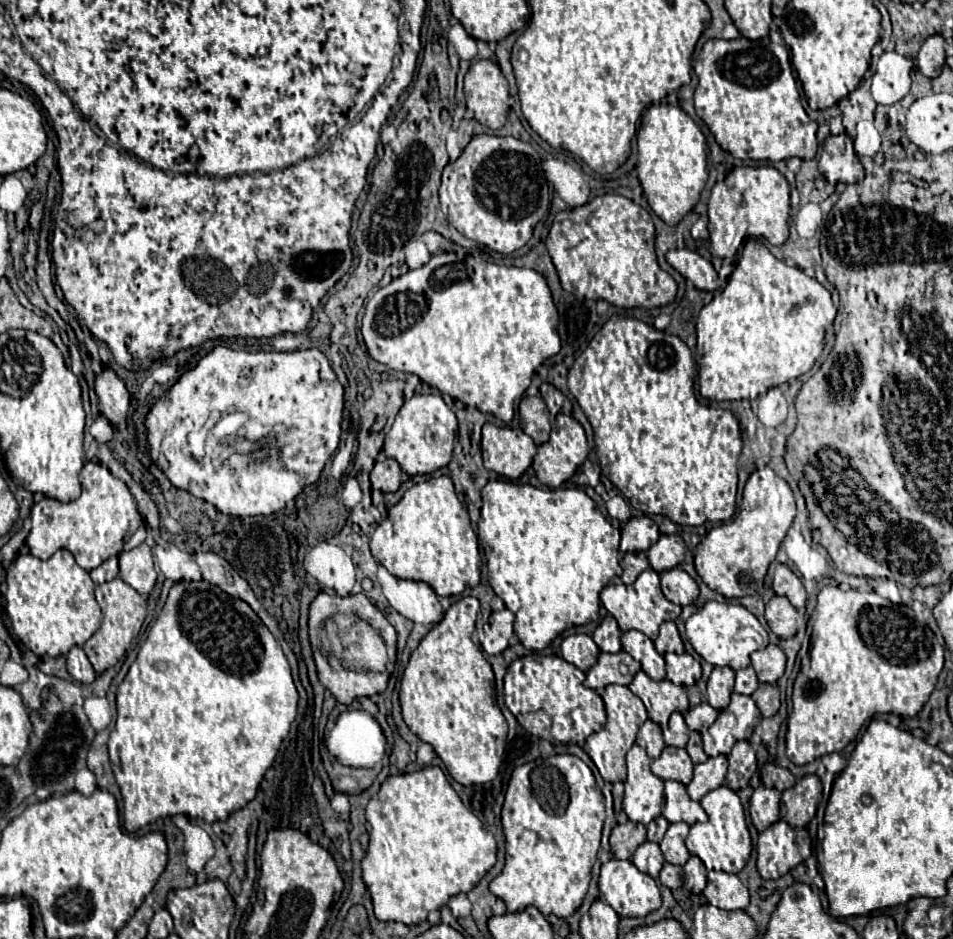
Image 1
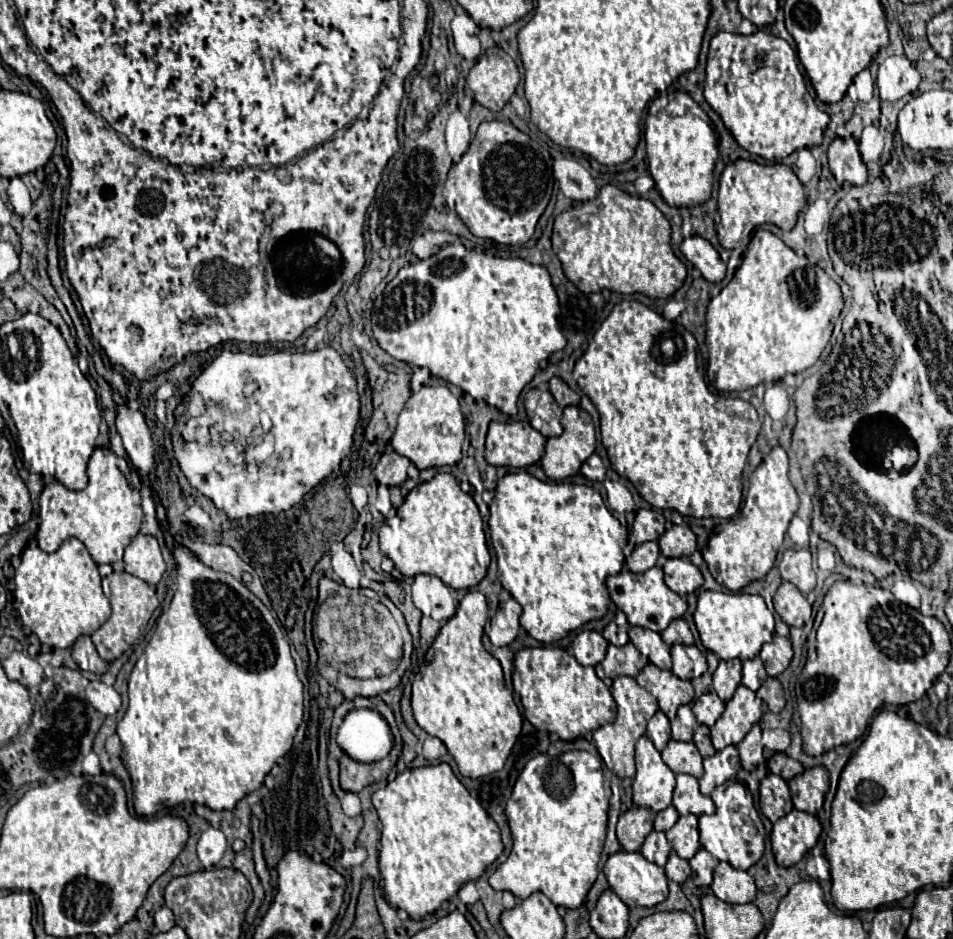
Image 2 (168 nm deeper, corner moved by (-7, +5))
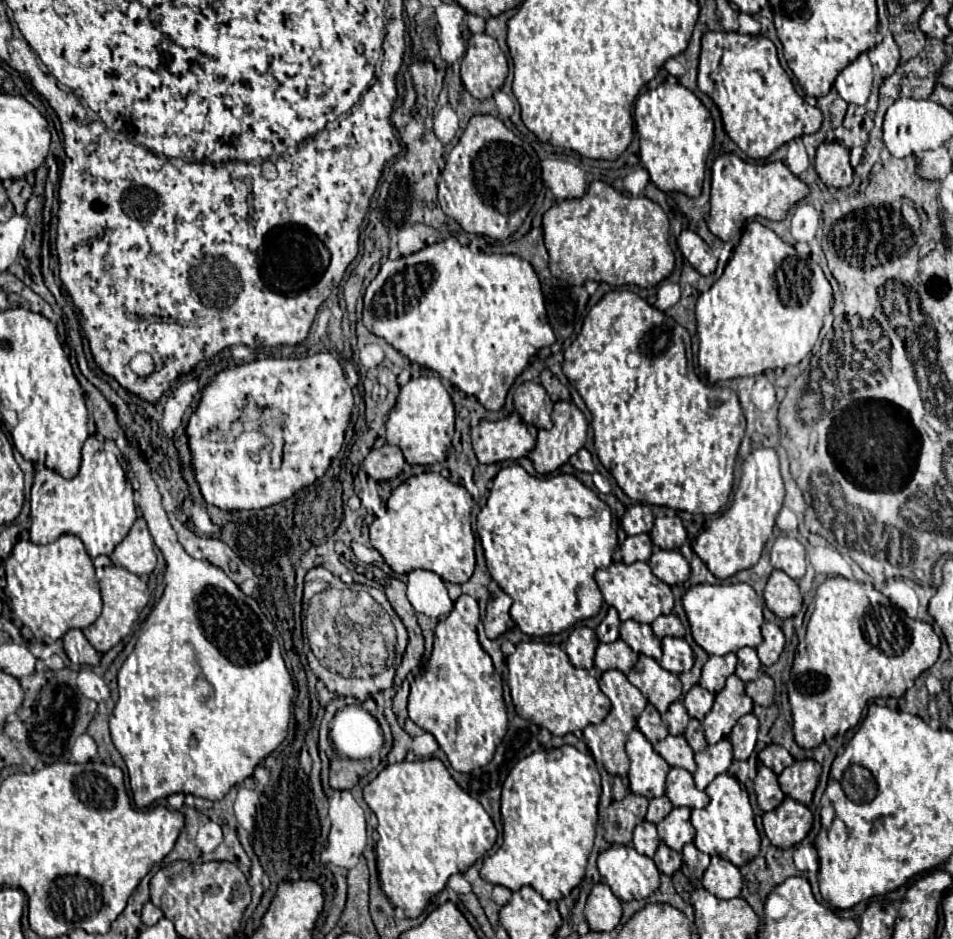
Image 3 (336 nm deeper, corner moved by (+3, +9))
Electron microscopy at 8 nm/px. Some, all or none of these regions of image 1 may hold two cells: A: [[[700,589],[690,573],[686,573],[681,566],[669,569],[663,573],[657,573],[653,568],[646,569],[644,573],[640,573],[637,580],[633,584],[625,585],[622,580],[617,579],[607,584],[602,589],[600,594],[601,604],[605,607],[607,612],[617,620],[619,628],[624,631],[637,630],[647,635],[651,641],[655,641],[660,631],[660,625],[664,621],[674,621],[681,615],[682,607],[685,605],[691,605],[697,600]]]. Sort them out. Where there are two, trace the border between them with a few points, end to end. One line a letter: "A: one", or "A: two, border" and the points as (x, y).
A: two, border (659, 573), (659, 586), (662, 594), (681, 607)

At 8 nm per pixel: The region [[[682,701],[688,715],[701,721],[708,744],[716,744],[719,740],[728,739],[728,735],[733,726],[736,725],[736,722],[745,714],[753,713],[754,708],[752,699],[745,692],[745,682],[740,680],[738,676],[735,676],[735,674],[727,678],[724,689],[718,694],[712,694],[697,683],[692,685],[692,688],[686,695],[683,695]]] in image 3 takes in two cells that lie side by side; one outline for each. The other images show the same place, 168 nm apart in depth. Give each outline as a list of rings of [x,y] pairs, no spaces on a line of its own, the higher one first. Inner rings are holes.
[[[735,674],[730,675],[724,689],[715,694],[710,712],[701,721],[708,744],[728,739],[736,722],[745,714],[753,713],[753,708],[754,703],[745,692],[745,682]]]
[[[699,683],[692,685],[689,692],[682,697],[688,715],[691,718],[697,718],[698,721],[704,721],[704,717],[714,704],[714,699],[715,694],[699,686]]]

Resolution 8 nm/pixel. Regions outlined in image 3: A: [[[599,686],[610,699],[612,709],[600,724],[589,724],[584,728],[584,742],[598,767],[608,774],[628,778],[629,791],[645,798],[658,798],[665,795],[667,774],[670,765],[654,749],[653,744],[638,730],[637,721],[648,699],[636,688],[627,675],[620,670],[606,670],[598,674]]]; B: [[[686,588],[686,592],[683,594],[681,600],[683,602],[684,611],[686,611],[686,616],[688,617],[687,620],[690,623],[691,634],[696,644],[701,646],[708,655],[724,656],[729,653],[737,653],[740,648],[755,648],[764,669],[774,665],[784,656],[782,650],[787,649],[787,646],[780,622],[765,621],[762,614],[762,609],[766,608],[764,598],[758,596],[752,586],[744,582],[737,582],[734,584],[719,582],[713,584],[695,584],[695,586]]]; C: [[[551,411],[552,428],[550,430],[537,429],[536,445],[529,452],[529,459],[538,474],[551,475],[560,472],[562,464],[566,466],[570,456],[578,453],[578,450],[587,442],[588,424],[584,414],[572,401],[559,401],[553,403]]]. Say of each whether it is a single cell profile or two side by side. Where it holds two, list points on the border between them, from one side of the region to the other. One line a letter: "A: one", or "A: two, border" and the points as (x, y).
A: two, border (636, 726), (627, 736), (624, 745), (629, 760), (627, 775)
B: two, border (764, 620), (760, 626), (762, 638), (756, 648)
C: one

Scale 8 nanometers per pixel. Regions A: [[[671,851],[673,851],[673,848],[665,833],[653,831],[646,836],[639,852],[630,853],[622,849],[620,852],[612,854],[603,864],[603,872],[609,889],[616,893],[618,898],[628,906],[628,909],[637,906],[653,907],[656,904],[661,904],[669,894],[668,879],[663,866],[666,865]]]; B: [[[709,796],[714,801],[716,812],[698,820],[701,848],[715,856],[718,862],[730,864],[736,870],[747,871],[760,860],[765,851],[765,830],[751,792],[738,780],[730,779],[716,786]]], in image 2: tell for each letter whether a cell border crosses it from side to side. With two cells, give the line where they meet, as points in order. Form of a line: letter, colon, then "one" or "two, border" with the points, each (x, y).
A: two, border (639, 853), (649, 861), (662, 867)
B: one

